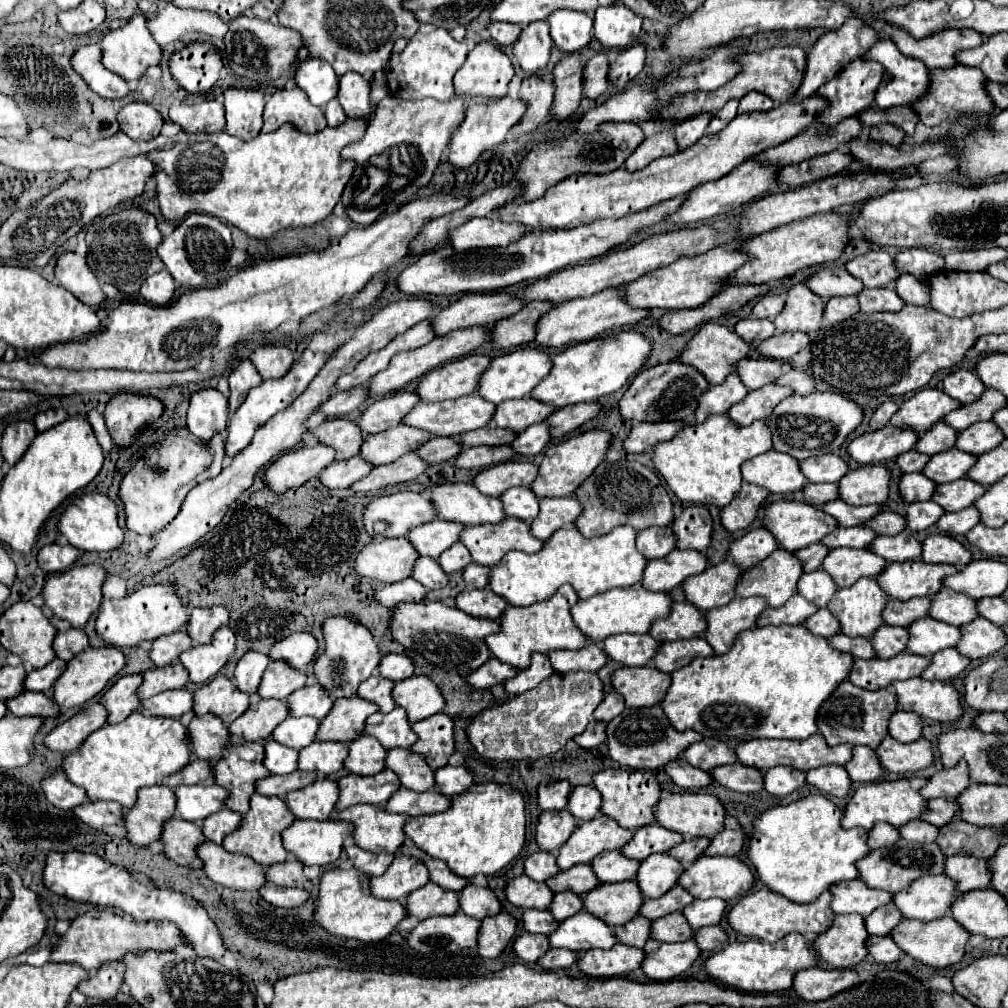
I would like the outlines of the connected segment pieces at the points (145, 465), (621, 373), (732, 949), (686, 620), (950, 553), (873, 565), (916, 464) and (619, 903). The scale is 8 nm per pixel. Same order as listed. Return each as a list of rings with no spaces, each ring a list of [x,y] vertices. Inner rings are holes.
[[[174,429],[166,435],[166,439],[148,451],[148,457],[138,461],[136,467],[124,477],[120,485],[120,499],[126,509],[126,523],[138,535],[154,535],[162,531],[180,511],[180,505],[188,491],[198,483],[216,477],[222,471],[224,461],[224,441],[216,435],[210,443],[202,443],[188,429]],[[214,443],[214,455],[212,447]],[[214,463],[214,473],[212,473]],[[210,469],[210,471],[208,471]]]
[[[622,331],[606,339],[592,339],[586,343],[572,345],[562,353],[554,355],[554,367],[550,375],[542,379],[530,395],[538,401],[554,403],[554,407],[600,399],[622,389],[630,377],[636,377],[646,359],[650,357],[650,351],[652,341],[636,331]]]
[[[790,933],[776,943],[766,941],[746,941],[730,943],[720,953],[712,955],[706,961],[706,971],[720,983],[748,991],[748,993],[776,993],[792,987],[792,979],[798,971],[820,965],[820,957],[814,951],[814,939]]]
[[[674,603],[670,617],[656,621],[650,629],[650,635],[658,641],[678,641],[704,635],[706,617],[692,603]]]
[[[930,535],[922,543],[922,559],[926,563],[966,565],[972,561],[972,551],[950,535]]]
[[[832,549],[824,559],[822,569],[828,571],[836,585],[850,587],[862,577],[876,577],[888,565],[886,559],[872,553],[870,549]]]
[[[912,449],[898,457],[898,467],[902,469],[902,473],[914,473],[914,471],[922,471],[928,461],[930,461],[930,455],[922,455],[920,451]]]
[[[636,881],[604,883],[596,887],[586,897],[582,897],[584,909],[612,927],[626,925],[634,915],[638,915],[644,895],[638,891]]]

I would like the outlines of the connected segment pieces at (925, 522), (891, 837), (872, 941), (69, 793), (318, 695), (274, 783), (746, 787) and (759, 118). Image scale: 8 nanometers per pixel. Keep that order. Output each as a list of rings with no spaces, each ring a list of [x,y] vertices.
[[[924,501],[924,503],[910,503],[908,505],[908,529],[910,531],[920,531],[920,529],[928,529],[930,525],[934,525],[946,511],[934,503],[934,501]]]
[[[876,823],[874,829],[868,835],[868,847],[870,849],[880,849],[880,847],[890,847],[898,841],[898,827],[890,823]]]
[[[872,935],[868,939],[868,951],[870,951],[870,955],[874,957],[876,963],[894,963],[904,953],[894,943],[894,939],[890,939],[890,937],[876,937],[876,935]]]
[[[62,771],[46,777],[42,781],[42,789],[44,789],[48,801],[60,809],[74,809],[88,801],[86,791],[82,787],[70,783]]]
[[[306,685],[288,697],[290,715],[294,717],[312,715],[312,717],[324,719],[330,713],[332,705],[334,705],[334,699],[322,685]]]
[[[294,771],[288,775],[270,775],[262,781],[256,783],[256,791],[262,795],[276,795],[276,797],[286,797],[290,791],[304,789],[306,785],[314,783],[318,775],[310,775],[308,771]]]
[[[742,763],[722,765],[712,771],[716,783],[740,791],[740,793],[758,793],[762,791],[762,773],[756,767],[746,767]]]
[[[818,95],[808,97],[800,103],[782,103],[764,113],[742,113],[728,123],[716,135],[704,135],[696,145],[688,147],[682,153],[674,153],[662,159],[652,161],[648,167],[640,171],[626,171],[624,167],[610,171],[606,175],[572,175],[550,187],[544,197],[530,203],[510,203],[500,209],[502,221],[520,221],[534,231],[550,231],[550,229],[572,229],[578,225],[586,225],[596,219],[606,217],[622,217],[628,213],[638,213],[642,209],[652,207],[664,199],[680,197],[690,193],[694,187],[714,181],[722,175],[728,175],[734,167],[744,163],[748,157],[758,155],[778,143],[788,141],[798,135],[802,129],[810,127],[816,119],[816,113],[826,109],[826,101]]]

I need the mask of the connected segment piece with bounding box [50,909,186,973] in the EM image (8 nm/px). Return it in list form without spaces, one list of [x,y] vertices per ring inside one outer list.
[[[92,909],[84,915],[78,915],[72,923],[70,929],[60,937],[58,947],[54,949],[50,961],[56,963],[78,963],[86,971],[96,971],[98,967],[112,963],[112,961],[122,961],[126,953],[146,953],[146,951],[172,951],[176,947],[184,947],[186,941],[182,939],[182,933],[174,923],[138,923],[134,919],[116,915],[114,911],[108,909]]]

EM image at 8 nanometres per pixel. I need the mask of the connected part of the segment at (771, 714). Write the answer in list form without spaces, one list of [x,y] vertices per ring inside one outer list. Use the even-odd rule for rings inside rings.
[[[794,625],[794,627],[756,627],[750,631],[744,631],[738,641],[734,643],[734,647],[726,653],[726,655],[714,655],[714,657],[698,657],[694,659],[694,663],[688,663],[686,667],[678,669],[672,673],[672,685],[664,697],[664,701],[660,703],[666,717],[670,719],[670,723],[678,729],[678,731],[686,731],[686,729],[694,729],[698,733],[702,733],[704,737],[714,737],[714,739],[722,739],[722,741],[730,741],[730,745],[738,745],[744,739],[760,739],[760,737],[736,737],[736,735],[774,735],[768,739],[808,739],[810,735],[818,733],[818,725],[816,725],[816,717],[818,711],[822,707],[822,703],[834,693],[834,689],[838,687],[838,683],[848,681],[850,669],[854,665],[854,657],[850,653],[838,651],[830,645],[830,639],[826,637],[818,637],[814,633],[810,633],[804,625]]]

